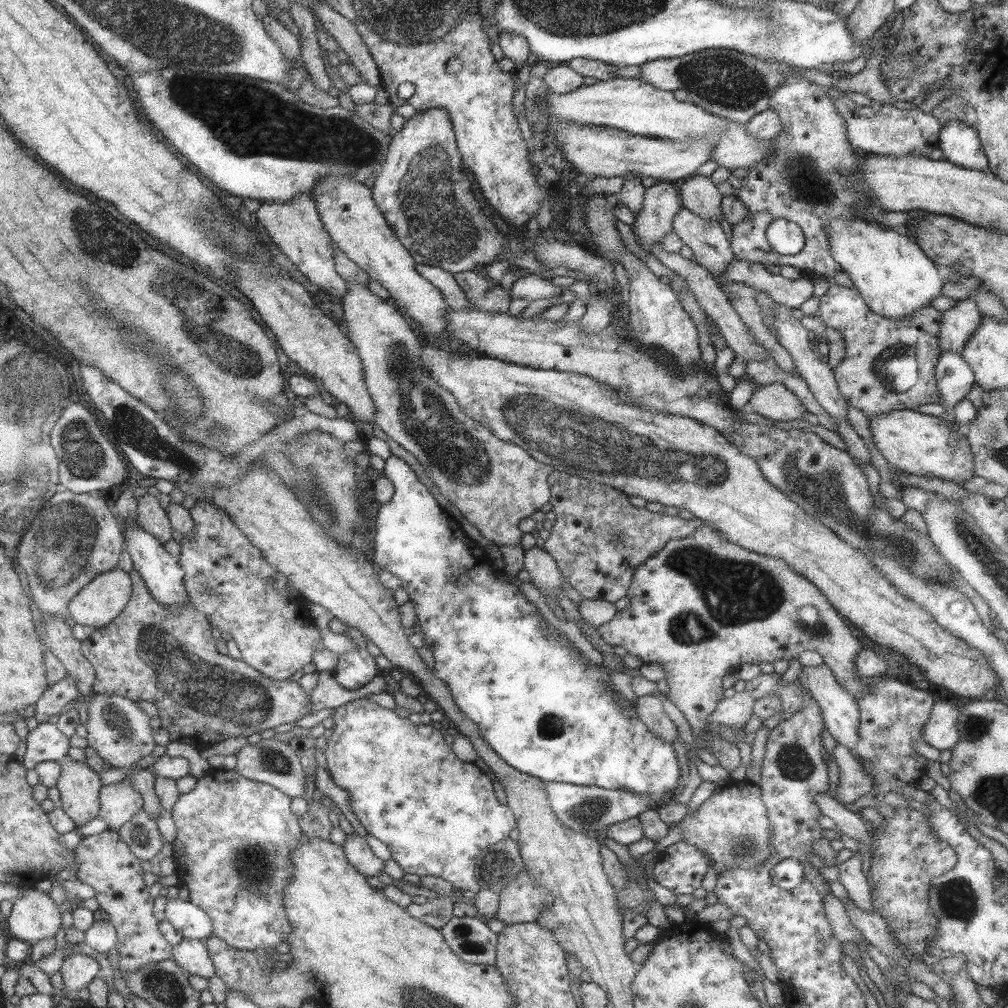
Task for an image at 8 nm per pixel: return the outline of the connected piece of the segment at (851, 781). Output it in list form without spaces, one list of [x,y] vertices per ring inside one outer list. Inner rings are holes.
[[[837,743],[833,748],[833,757],[838,768],[838,785],[835,791],[839,804],[855,802],[859,796],[867,793],[872,780],[864,772],[850,750]]]

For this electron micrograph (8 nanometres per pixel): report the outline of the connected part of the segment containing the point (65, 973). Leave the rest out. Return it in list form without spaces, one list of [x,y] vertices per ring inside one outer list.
[[[83,953],[67,956],[62,968],[63,986],[75,995],[78,990],[87,988],[101,975],[101,966],[90,956]]]

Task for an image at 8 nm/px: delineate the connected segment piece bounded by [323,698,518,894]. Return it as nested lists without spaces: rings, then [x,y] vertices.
[[[365,698],[355,700],[337,709],[333,720],[335,727],[333,728],[332,737],[328,740],[323,750],[326,756],[326,770],[329,772],[335,784],[348,792],[350,798],[349,803],[362,826],[370,835],[373,835],[386,844],[391,852],[391,858],[400,865],[400,868],[405,873],[417,874],[419,877],[435,876],[437,878],[443,878],[443,880],[447,880],[457,892],[469,890],[469,892],[476,894],[481,889],[481,886],[474,877],[479,850],[485,848],[488,844],[495,844],[503,840],[503,838],[507,838],[507,834],[509,834],[509,839],[513,839],[514,841],[516,841],[518,837],[515,820],[513,820],[513,816],[511,816],[512,809],[508,806],[503,806],[503,802],[499,804],[499,802],[495,800],[495,794],[493,794],[493,788],[491,788],[491,780],[489,780],[485,774],[481,774],[483,770],[477,770],[477,768],[473,766],[473,762],[459,762],[459,760],[453,756],[451,748],[445,744],[443,736],[439,734],[438,730],[433,730],[433,727],[430,725],[415,724],[408,718],[400,718],[393,709],[383,708],[377,704],[373,704],[373,702],[365,700]]]

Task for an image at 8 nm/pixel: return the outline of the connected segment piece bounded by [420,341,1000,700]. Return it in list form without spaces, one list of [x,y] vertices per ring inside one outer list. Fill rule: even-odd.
[[[429,341],[422,346],[422,353],[420,354],[420,362],[422,368],[432,378],[439,388],[444,388],[459,404],[460,411],[469,417],[469,419],[481,424],[485,424],[485,428],[489,428],[489,432],[493,436],[499,437],[501,440],[509,444],[516,444],[519,448],[525,449],[535,460],[552,467],[552,471],[548,474],[548,484],[551,486],[551,498],[548,503],[551,504],[553,512],[555,512],[555,522],[551,528],[551,534],[543,540],[542,549],[555,561],[558,571],[563,578],[578,592],[582,599],[591,600],[606,600],[614,603],[627,595],[628,587],[631,586],[631,579],[633,572],[645,560],[655,556],[661,550],[668,540],[685,538],[696,531],[702,524],[710,526],[716,530],[722,538],[728,540],[731,544],[737,544],[741,548],[747,548],[751,552],[762,554],[763,556],[772,556],[782,560],[793,572],[804,576],[805,580],[809,580],[811,584],[816,585],[818,589],[831,601],[833,608],[845,616],[850,624],[853,624],[854,629],[871,642],[899,653],[905,660],[924,671],[925,678],[930,684],[937,684],[947,689],[947,692],[957,694],[965,698],[974,698],[978,700],[987,692],[993,692],[999,687],[999,678],[995,676],[995,671],[992,666],[989,666],[989,661],[985,660],[985,656],[955,638],[953,634],[949,634],[947,630],[941,628],[933,616],[929,616],[925,612],[925,608],[918,605],[915,601],[906,597],[900,588],[897,588],[890,580],[872,563],[869,555],[866,555],[861,549],[852,547],[849,543],[841,540],[840,536],[832,531],[829,527],[821,524],[817,519],[809,516],[797,503],[789,498],[784,492],[781,492],[775,485],[766,480],[761,468],[758,467],[756,460],[745,456],[738,451],[738,448],[731,444],[725,436],[715,432],[713,428],[707,425],[701,425],[689,418],[684,418],[679,415],[665,415],[665,413],[655,413],[652,410],[644,410],[640,406],[634,404],[626,404],[622,400],[616,398],[614,390],[611,390],[606,384],[599,384],[596,380],[583,376],[582,374],[575,374],[572,372],[557,372],[553,369],[535,369],[529,368],[527,365],[518,365],[510,363],[509,361],[497,360],[495,357],[477,357],[468,353],[452,353],[451,351],[444,351],[437,349]],[[628,496],[639,496],[643,500],[649,502],[659,502],[663,506],[675,506],[682,515],[669,516],[662,512],[656,513],[647,511],[645,507],[639,508],[631,505],[627,501]],[[612,532],[622,532],[622,541],[612,543],[610,541],[610,534]]]

